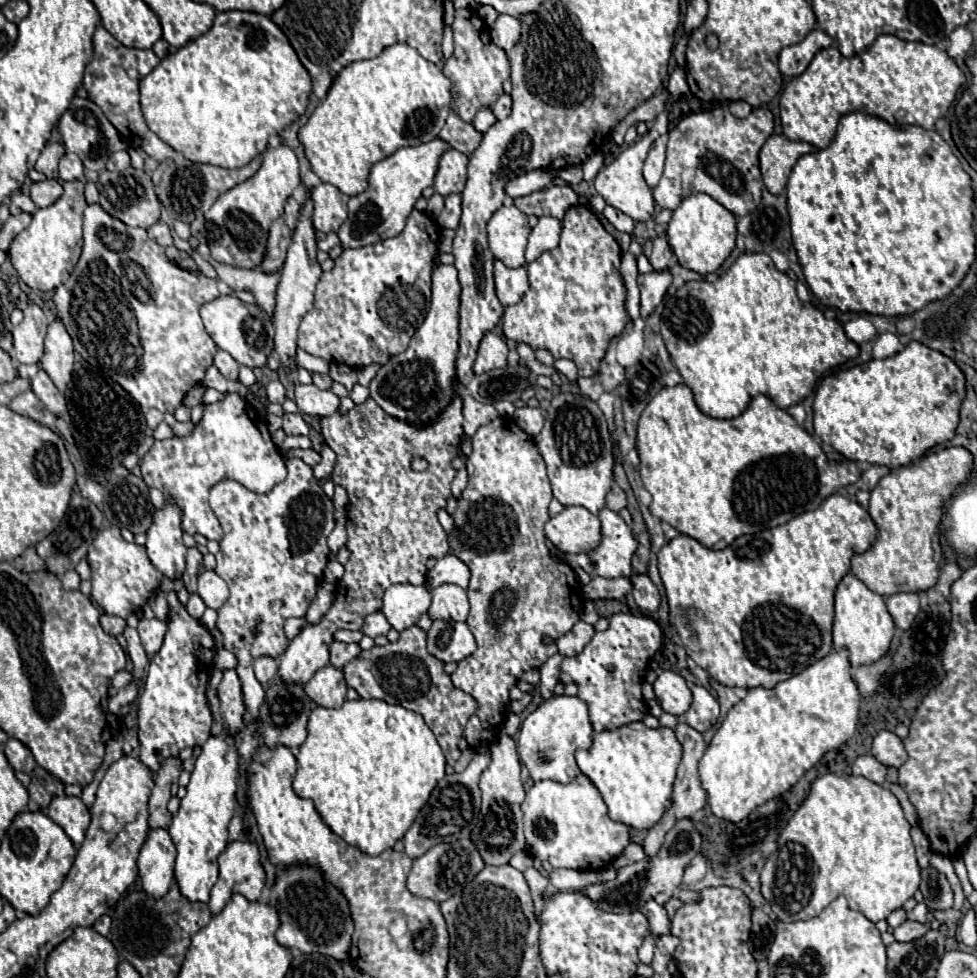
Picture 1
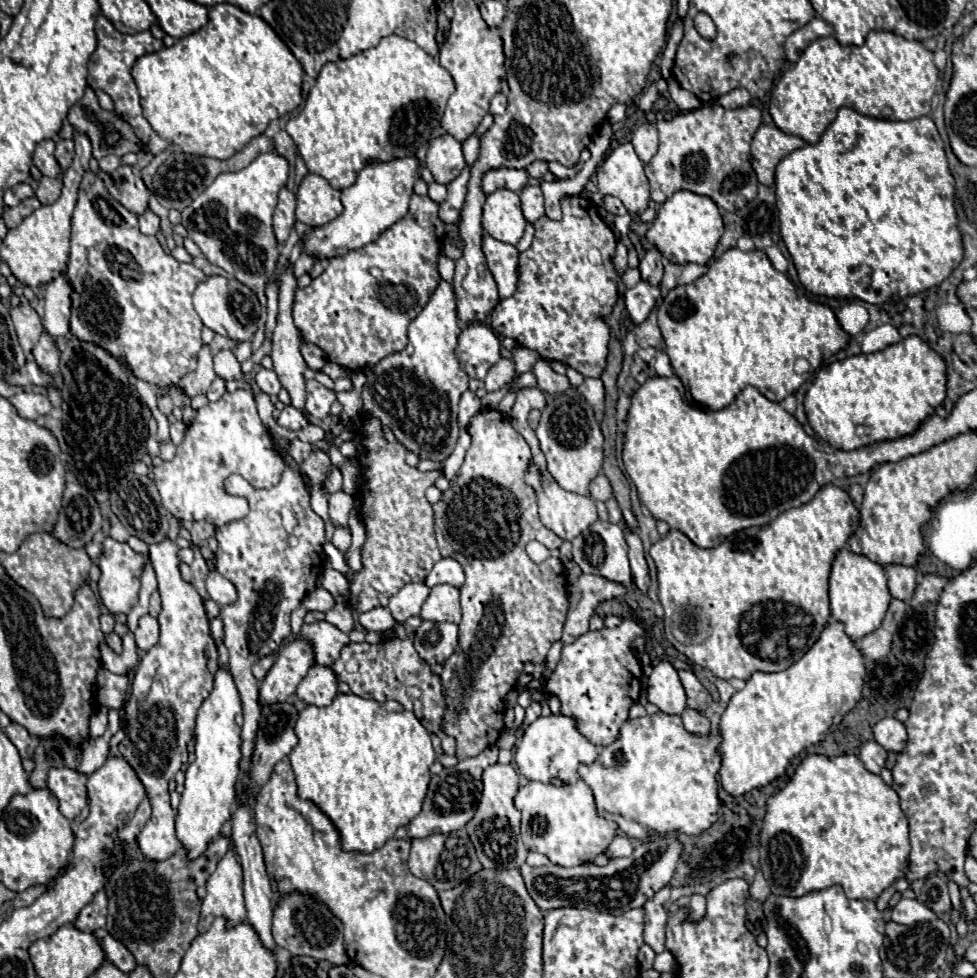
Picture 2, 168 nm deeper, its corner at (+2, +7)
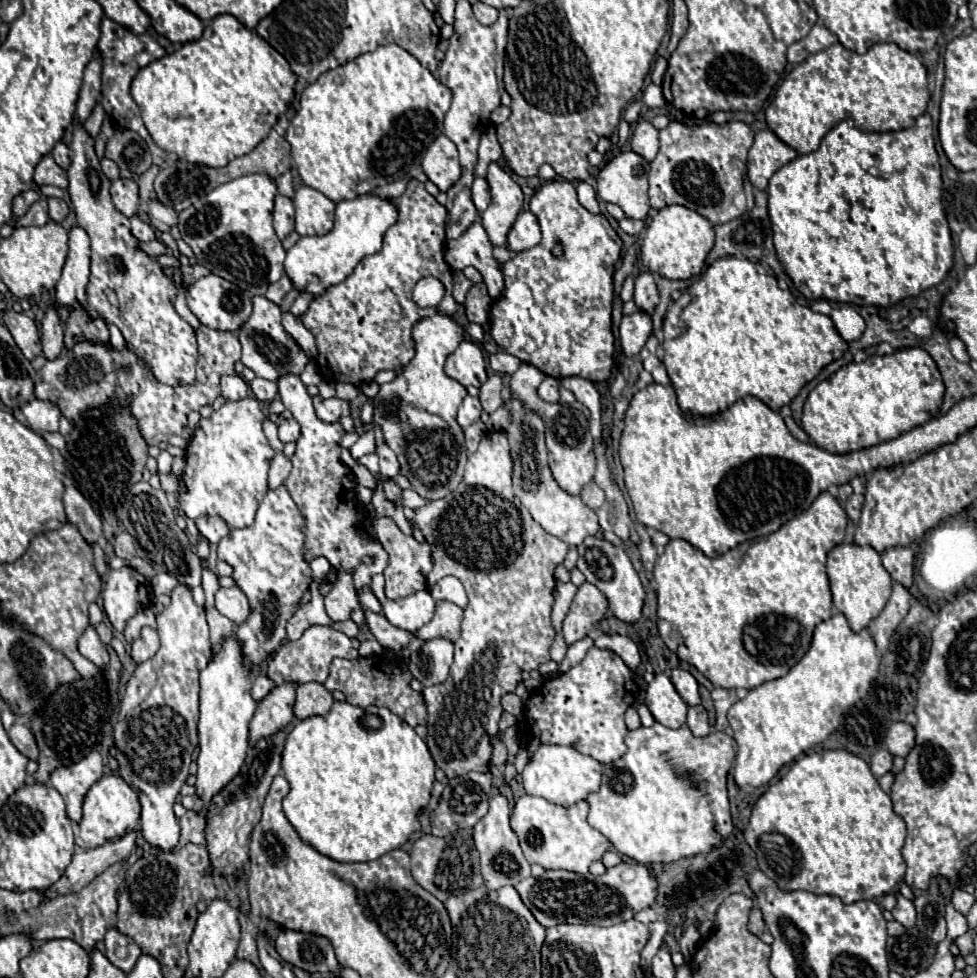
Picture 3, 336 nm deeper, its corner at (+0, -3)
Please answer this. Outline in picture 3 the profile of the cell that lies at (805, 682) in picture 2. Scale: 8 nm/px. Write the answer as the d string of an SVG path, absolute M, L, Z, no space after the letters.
M834 614L830 620L820 622L814 630L812 646L806 656L790 670L790 674L764 682L752 690L744 700L738 700L728 712L730 728L734 730L734 740L738 744L736 766L734 766L734 782L744 786L766 786L784 764L790 764L802 752L824 742L840 724L842 714L852 708L858 700L862 700L876 678L876 668L880 666L880 656L876 652L874 640L868 630L852 632L846 618L842 614Z

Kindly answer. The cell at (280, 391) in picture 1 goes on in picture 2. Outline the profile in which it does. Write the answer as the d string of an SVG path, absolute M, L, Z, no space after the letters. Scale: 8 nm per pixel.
M266 368L258 370L258 374L256 374L256 384L258 384L258 388L260 388L262 392L266 392L268 396L278 394L280 388L282 388L276 372L274 372L274 370L266 370Z

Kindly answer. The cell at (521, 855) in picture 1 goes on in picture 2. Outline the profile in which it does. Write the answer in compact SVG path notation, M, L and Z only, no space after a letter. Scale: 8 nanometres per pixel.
M666 834L642 842L640 846L634 848L632 856L612 858L606 866L596 866L588 862L574 868L564 868L558 864L532 868L528 864L522 864L520 874L526 882L528 894L532 896L536 906L544 912L552 908L572 906L586 910L596 908L598 912L620 916L632 908L642 908L646 900L650 900L660 888L664 888L670 882L680 854L682 854L682 844L676 840L676 834Z

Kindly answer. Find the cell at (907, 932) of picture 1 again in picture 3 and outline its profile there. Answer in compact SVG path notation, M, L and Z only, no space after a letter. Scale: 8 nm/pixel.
M896 894L896 900L898 900L898 904L896 904L896 908L892 910L894 920L900 922L900 924L906 926L906 928L912 928L912 926L916 924L916 910L914 910L912 900L906 900L906 898L900 896L900 894Z

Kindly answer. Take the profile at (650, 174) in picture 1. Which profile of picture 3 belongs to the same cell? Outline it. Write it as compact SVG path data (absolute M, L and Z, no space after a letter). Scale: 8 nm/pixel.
M638 120L634 126L634 134L632 134L630 144L636 154L640 154L644 160L652 162L658 154L658 130L650 122Z

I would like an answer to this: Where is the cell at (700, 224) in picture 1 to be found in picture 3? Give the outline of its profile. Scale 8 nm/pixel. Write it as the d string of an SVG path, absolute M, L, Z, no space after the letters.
M666 206L646 226L642 236L640 258L650 272L658 272L670 280L688 280L698 276L704 268L706 256L716 242L714 226L698 212L686 206Z

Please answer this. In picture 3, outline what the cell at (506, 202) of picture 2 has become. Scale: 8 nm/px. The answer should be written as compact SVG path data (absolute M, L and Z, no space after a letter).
M490 164L486 180L490 184L492 202L482 212L482 226L494 246L506 246L508 244L508 232L522 210L522 190L520 186L498 166Z

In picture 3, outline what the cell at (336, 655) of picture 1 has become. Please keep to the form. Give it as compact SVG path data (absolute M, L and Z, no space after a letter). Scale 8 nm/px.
M312 626L312 628L308 628L308 630L304 632L304 636L302 636L300 640L296 640L296 642L286 640L286 642L270 656L270 660L268 660L268 676L270 676L276 684L282 684L284 680L290 680L290 682L296 682L296 684L306 684L306 682L320 682L320 684L322 684L322 682L328 678L330 664L332 664L332 660L334 660L336 656L340 656L340 658L358 658L358 652L352 648L350 638L348 638L346 634L342 634L342 632L338 632L338 630L330 628L330 626Z

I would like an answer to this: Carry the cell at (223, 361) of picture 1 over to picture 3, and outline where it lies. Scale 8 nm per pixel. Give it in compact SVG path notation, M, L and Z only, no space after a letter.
M238 374L222 376L220 386L222 386L222 396L226 400L240 400L240 398L248 396L248 384Z

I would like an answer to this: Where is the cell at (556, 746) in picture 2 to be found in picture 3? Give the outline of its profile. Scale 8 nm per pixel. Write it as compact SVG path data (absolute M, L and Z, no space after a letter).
M540 744L540 748L532 754L530 762L522 772L524 790L532 796L542 796L560 806L572 806L584 800L590 792L598 790L602 776L602 764L592 756L580 754L572 746L558 746L558 744Z

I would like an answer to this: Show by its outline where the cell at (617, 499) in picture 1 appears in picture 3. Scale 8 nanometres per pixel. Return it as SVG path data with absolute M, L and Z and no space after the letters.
M590 482L584 486L580 498L586 502L586 506L590 506L592 510L598 510L602 504L604 504L604 490L596 484L596 482Z

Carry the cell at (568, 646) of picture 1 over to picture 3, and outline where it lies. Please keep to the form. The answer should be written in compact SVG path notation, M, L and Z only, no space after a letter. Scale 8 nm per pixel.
M584 582L578 588L578 594L570 606L570 612L564 618L564 640L566 644L574 644L588 636L588 632L606 616L610 608L608 598L590 582Z

